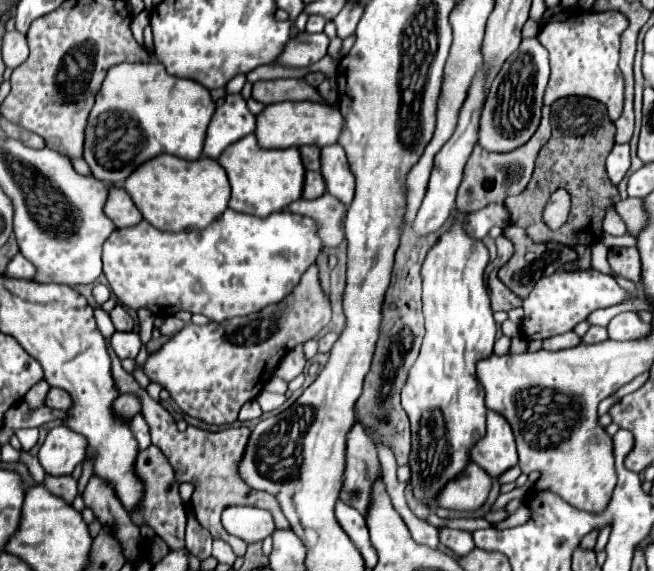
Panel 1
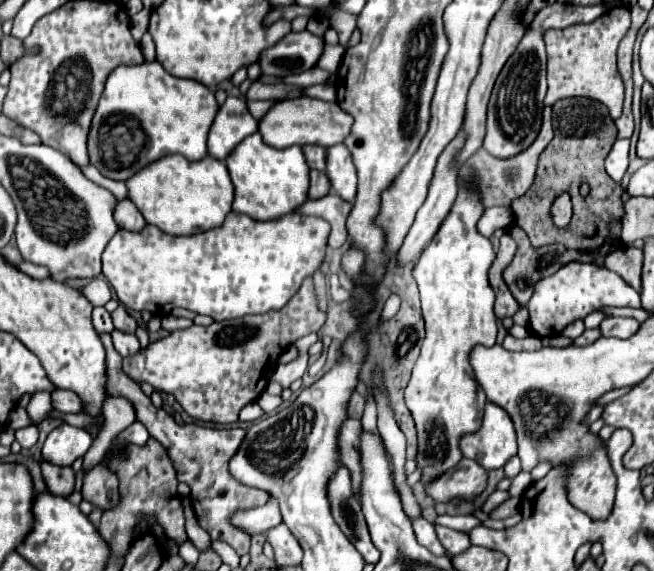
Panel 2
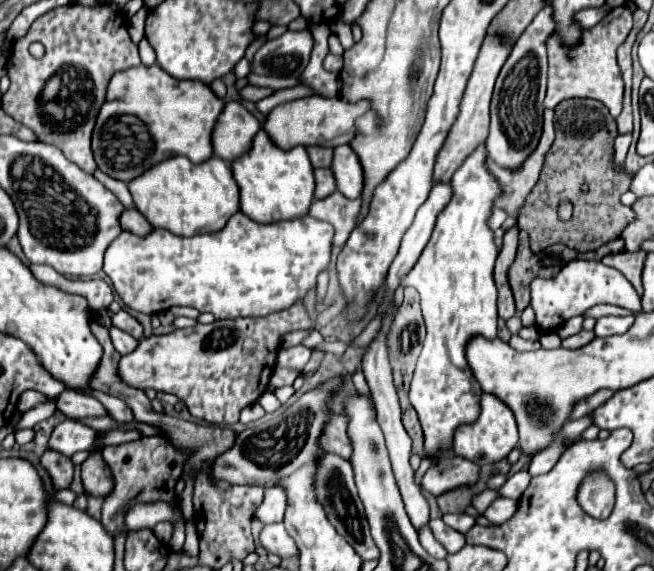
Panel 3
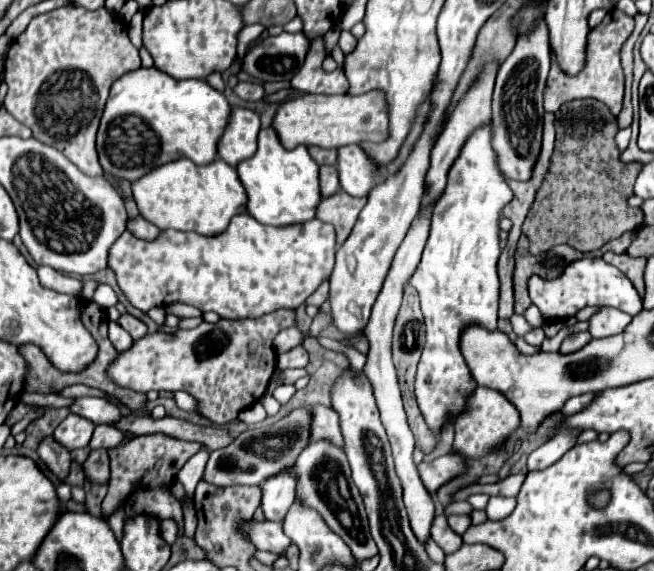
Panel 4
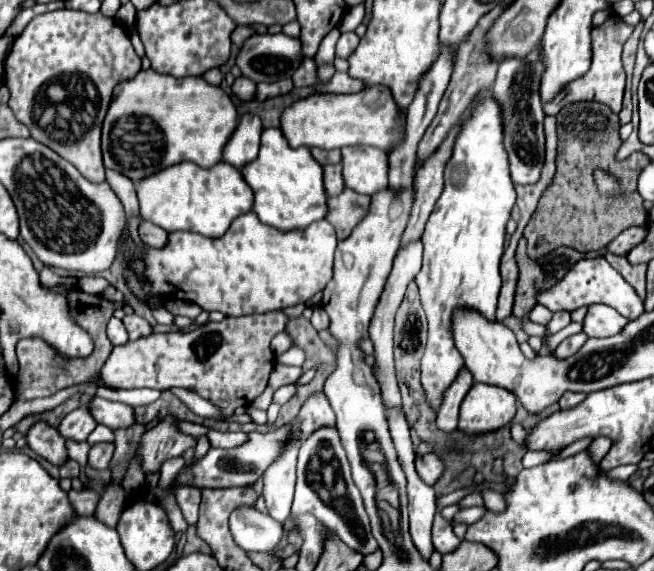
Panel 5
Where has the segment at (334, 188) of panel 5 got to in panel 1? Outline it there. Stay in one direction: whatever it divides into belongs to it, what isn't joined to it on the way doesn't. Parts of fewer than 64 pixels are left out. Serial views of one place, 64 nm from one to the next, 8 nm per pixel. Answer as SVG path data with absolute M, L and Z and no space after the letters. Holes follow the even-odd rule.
M306 172L304 176L304 190L302 190L302 198L306 200L314 200L318 196L324 194L324 180L320 172Z

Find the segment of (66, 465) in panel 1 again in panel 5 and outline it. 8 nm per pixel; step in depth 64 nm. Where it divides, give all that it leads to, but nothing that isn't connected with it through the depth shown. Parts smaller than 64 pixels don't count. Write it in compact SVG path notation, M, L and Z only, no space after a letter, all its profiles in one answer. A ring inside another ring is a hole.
M76 408L72 410L58 426L58 432L66 440L74 442L86 442L90 432L96 428L96 420L88 412L88 408Z

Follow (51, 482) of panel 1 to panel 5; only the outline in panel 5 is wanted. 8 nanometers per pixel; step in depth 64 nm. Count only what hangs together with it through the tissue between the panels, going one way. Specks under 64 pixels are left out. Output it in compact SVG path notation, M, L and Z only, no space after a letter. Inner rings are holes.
M46 422L34 424L26 436L26 442L38 456L46 458L54 466L62 466L68 460L64 438L58 434L56 428L48 426Z

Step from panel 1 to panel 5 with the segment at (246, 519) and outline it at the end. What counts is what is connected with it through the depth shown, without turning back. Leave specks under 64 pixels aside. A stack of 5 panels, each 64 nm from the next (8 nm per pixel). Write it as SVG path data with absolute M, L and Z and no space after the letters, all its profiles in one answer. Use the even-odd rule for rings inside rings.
M298 430L292 434L292 440L286 444L286 452L282 452L262 476L262 498L266 502L268 514L278 522L284 522L290 516L296 484L296 456L300 448L300 434L302 432Z

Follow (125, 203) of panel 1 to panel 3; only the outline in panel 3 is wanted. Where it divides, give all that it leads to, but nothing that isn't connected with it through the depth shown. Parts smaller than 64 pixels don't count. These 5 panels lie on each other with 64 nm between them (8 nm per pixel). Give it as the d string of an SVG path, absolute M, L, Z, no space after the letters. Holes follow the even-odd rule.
M124 208L122 210L120 226L122 226L122 230L128 230L128 232L138 234L138 236L146 236L152 230L148 220L136 208Z

